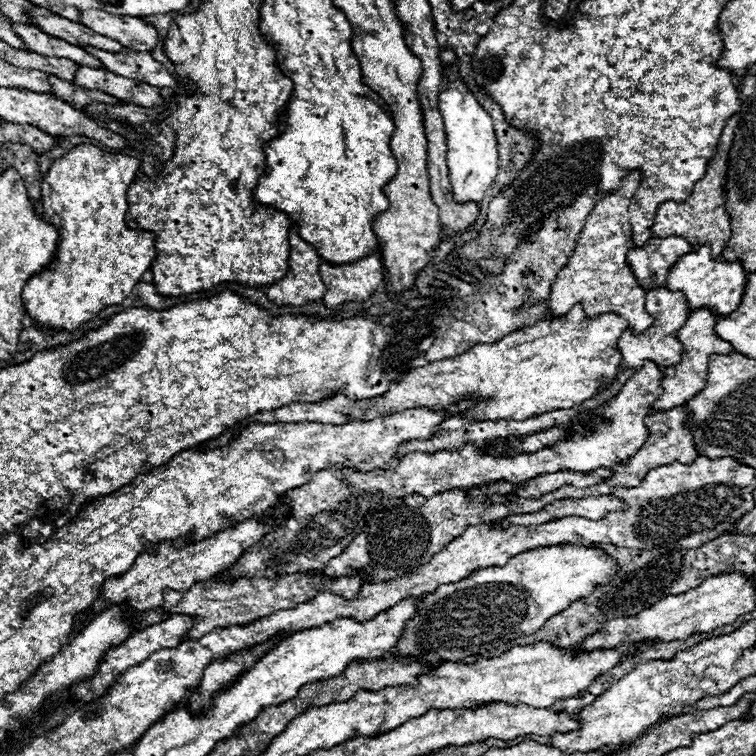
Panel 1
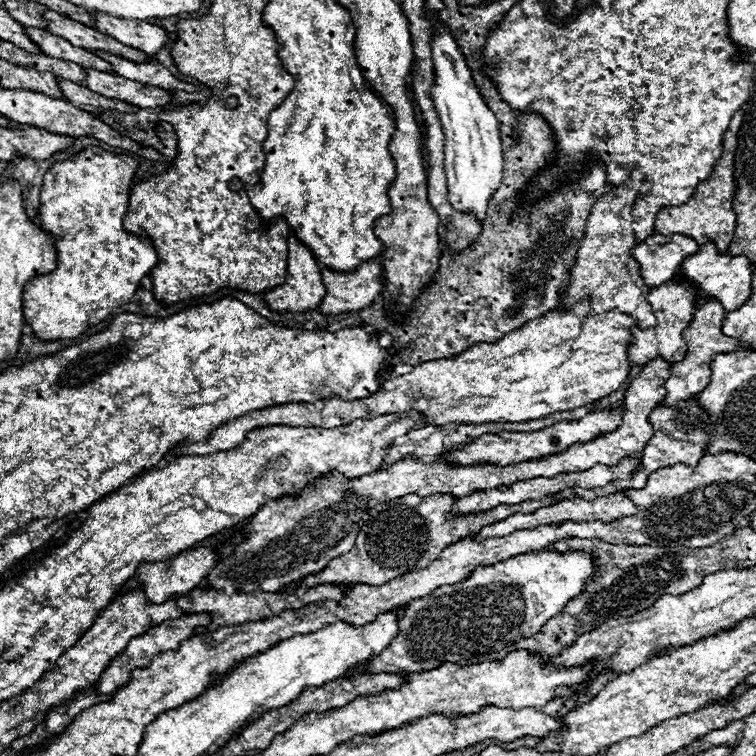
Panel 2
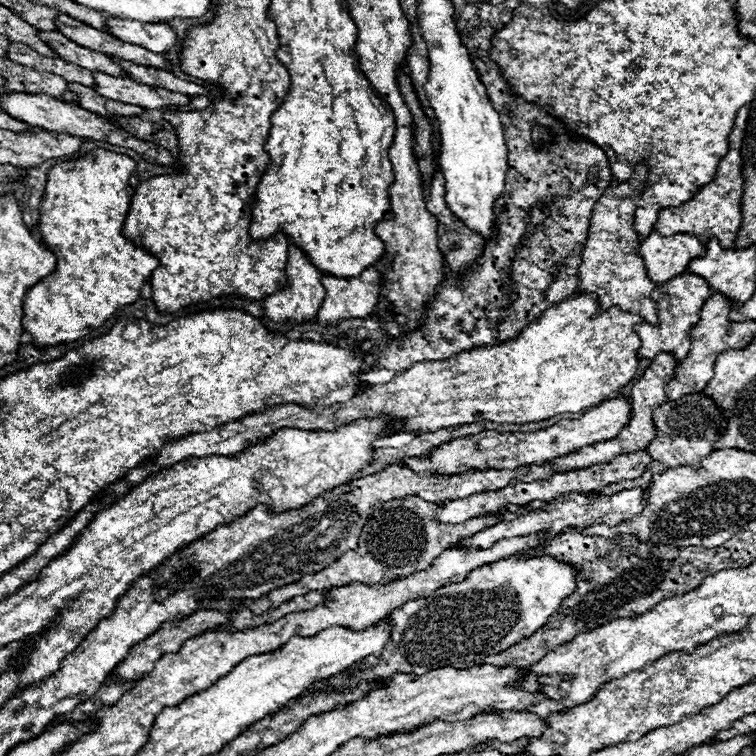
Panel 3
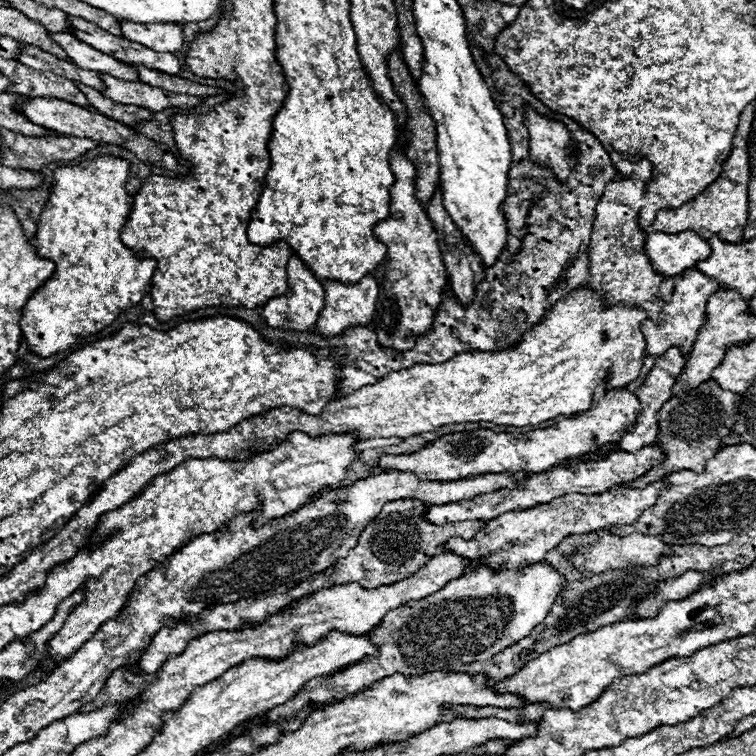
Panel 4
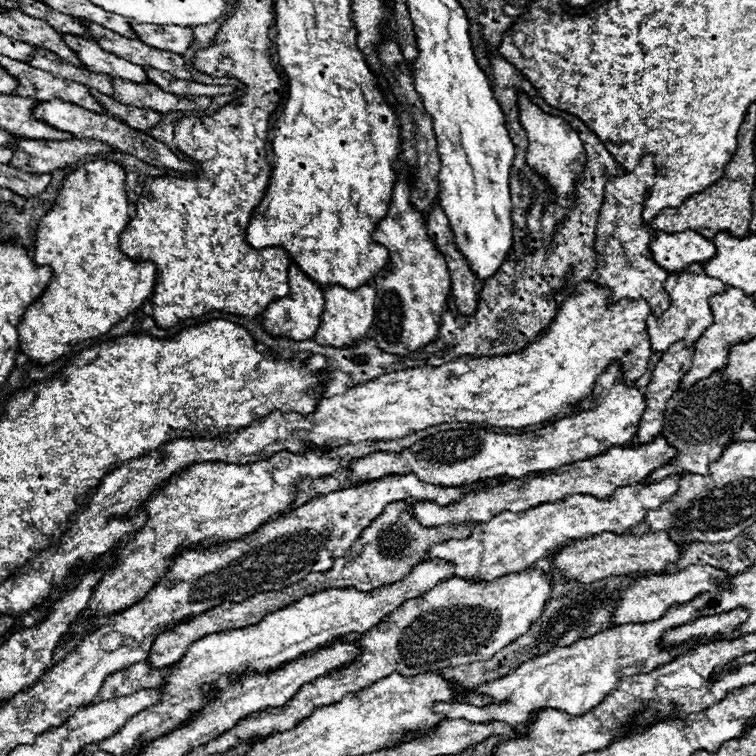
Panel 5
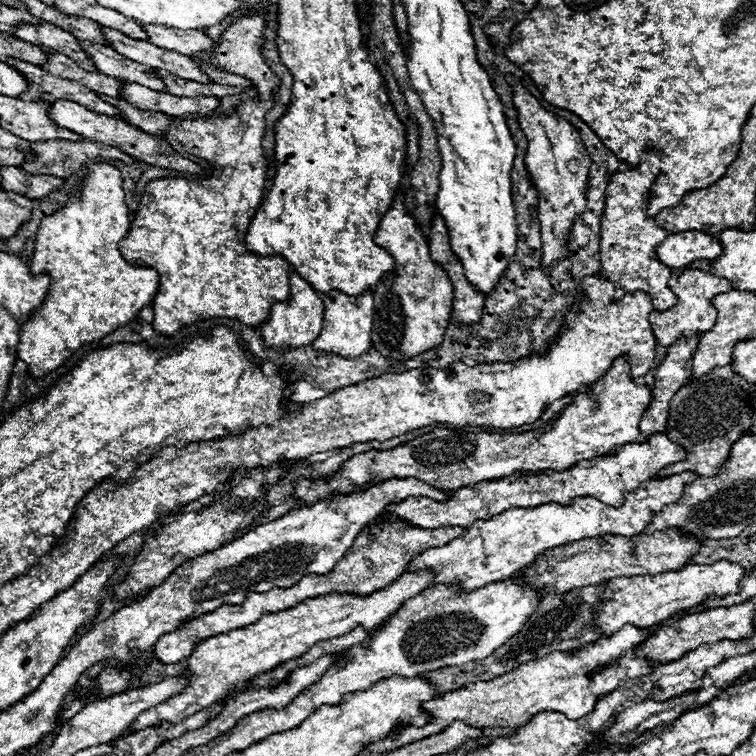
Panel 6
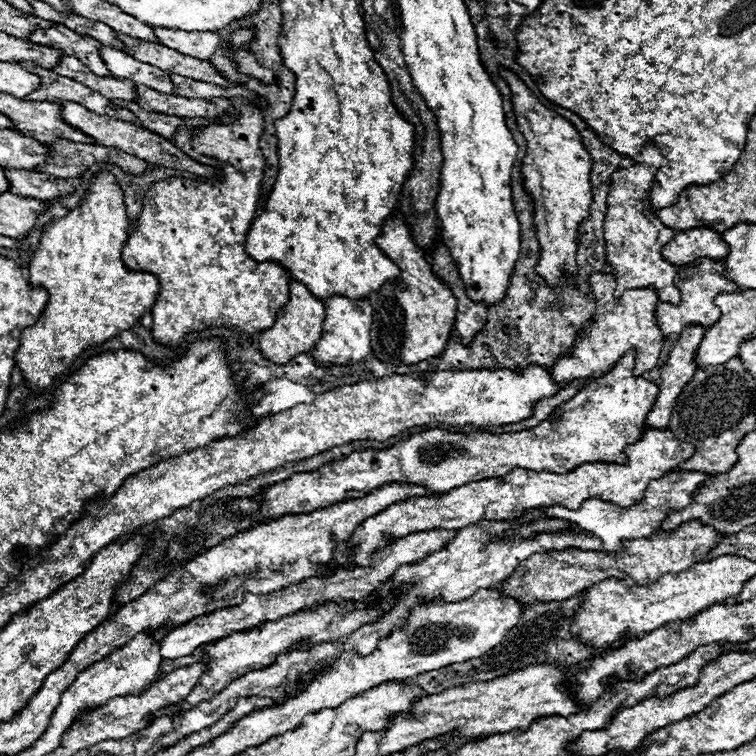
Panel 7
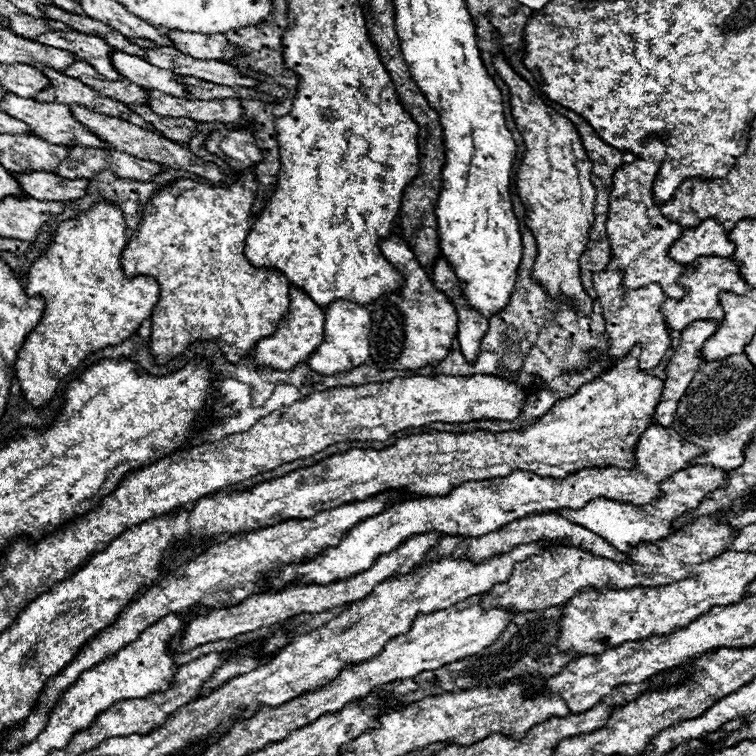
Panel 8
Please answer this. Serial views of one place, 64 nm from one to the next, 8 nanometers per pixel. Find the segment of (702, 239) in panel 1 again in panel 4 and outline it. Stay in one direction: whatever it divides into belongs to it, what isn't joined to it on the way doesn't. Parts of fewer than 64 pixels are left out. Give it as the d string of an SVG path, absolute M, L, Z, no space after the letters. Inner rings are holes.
M752 106L744 108L740 114L740 122L736 128L736 134L732 138L732 154L728 156L728 160L722 164L722 176L720 180L712 182L708 188L704 188L698 196L694 196L690 202L682 204L680 208L674 208L670 214L670 208L664 208L656 214L656 220L652 224L654 230L664 232L664 234L676 234L676 232L684 232L684 230L694 230L700 238L710 240L712 236L718 236L724 242L740 242L742 240L742 228L748 222L748 180L750 180L750 166L748 166L748 154L746 154L746 140L748 140L748 132L752 126Z

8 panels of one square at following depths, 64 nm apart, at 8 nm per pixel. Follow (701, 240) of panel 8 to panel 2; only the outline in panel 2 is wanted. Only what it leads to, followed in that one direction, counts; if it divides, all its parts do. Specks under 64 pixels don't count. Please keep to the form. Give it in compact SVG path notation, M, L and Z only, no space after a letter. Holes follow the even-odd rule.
M652 234L652 238L632 250L632 258L638 260L640 276L644 282L654 288L670 282L676 276L682 260L694 252L698 252L698 244L692 238L680 234Z

